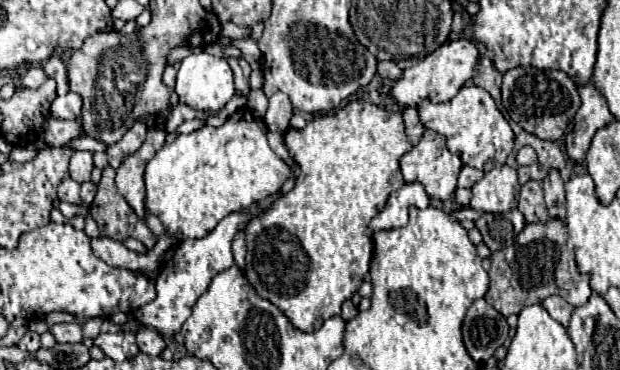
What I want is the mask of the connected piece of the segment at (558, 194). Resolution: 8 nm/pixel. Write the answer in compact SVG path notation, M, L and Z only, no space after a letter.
M551 170L543 180L543 194L545 194L549 216L565 220L565 186L557 170Z

